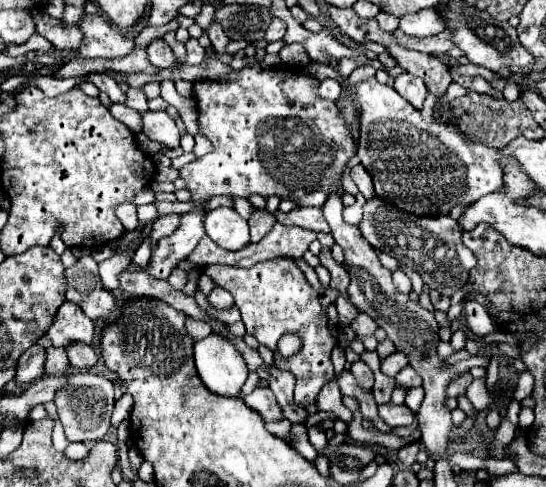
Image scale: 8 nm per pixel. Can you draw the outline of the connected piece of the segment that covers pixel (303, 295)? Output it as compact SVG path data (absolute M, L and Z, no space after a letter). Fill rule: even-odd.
M273 258L267 262L259 262L253 268L213 264L205 268L205 274L209 274L217 282L217 286L231 292L235 304L241 310L247 332L253 334L259 344L267 346L273 352L275 366L295 374L295 404L313 404L323 384L335 378L331 364L331 350L335 348L335 344L329 332L329 318L321 306L319 294L309 286L305 274L289 258ZM285 332L295 332L303 340L301 352L293 358L283 358L277 354L277 342Z

